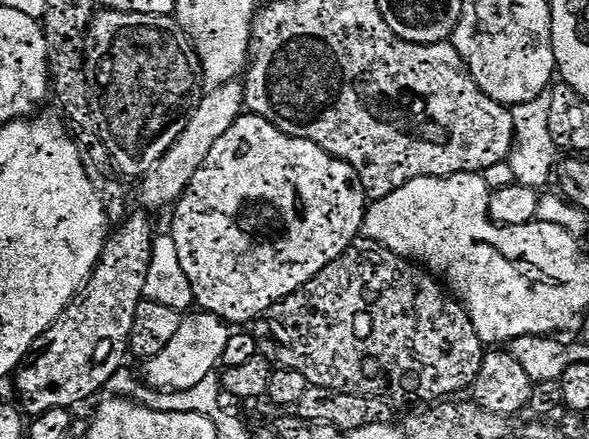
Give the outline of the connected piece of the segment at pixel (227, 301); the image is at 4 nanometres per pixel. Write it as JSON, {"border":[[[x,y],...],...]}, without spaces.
{"border":[[[259,118],[259,120],[254,121],[249,128],[239,128],[232,127],[226,130],[214,142],[213,148],[204,160],[204,164],[193,174],[193,178],[185,189],[183,196],[175,205],[176,217],[173,218],[172,228],[170,228],[170,235],[174,238],[174,246],[178,246],[178,262],[182,262],[182,270],[186,270],[186,278],[190,278],[195,307],[214,314],[219,320],[224,321],[229,326],[244,324],[247,320],[257,319],[256,321],[259,321],[272,305],[285,300],[292,292],[297,292],[303,284],[310,283],[328,265],[324,261],[324,256],[320,254],[320,242],[324,242],[322,236],[349,236],[351,240],[355,241],[362,232],[362,230],[354,230],[353,234],[350,228],[346,228],[344,222],[340,222],[340,224],[330,222],[328,224],[326,218],[318,218],[316,216],[314,224],[310,224],[312,218],[308,218],[308,224],[306,224],[306,216],[302,218],[302,214],[316,214],[316,208],[320,208],[320,196],[322,196],[322,192],[318,194],[316,190],[332,190],[332,176],[348,177],[348,165],[343,160],[332,156],[326,150],[322,150],[322,146],[318,146],[306,138],[287,136],[286,133],[278,130],[265,118]]]}

